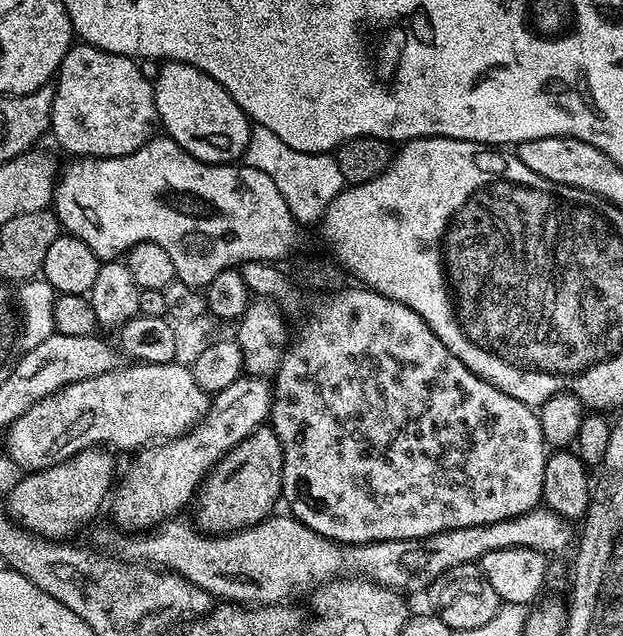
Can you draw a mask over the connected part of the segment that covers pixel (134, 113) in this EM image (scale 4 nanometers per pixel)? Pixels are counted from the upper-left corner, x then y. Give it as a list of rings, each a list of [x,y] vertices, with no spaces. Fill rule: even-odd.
[[[83,42],[73,43],[68,49],[68,53],[62,58],[60,70],[54,77],[54,102],[52,103],[52,127],[51,135],[56,135],[56,140],[71,155],[76,158],[91,158],[93,156],[129,156],[134,154],[134,150],[138,150],[146,141],[152,139],[158,132],[158,117],[156,114],[156,103],[154,102],[154,90],[152,89],[153,81],[142,78],[142,70],[139,63],[133,57],[123,56],[122,54],[114,54],[107,52],[101,48],[94,47],[93,44],[85,44]]]

